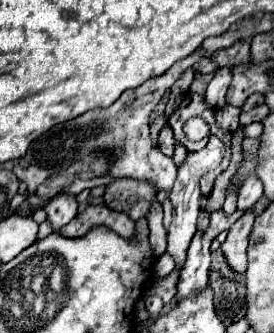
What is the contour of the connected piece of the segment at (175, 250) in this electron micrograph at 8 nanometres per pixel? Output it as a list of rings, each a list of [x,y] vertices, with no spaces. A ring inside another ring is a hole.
[[[209,140],[209,144],[199,150],[199,152],[189,152],[185,162],[177,168],[177,180],[175,180],[175,186],[171,188],[169,192],[169,198],[171,198],[171,204],[173,204],[173,222],[169,226],[169,232],[167,232],[167,252],[175,258],[175,264],[177,266],[183,266],[185,262],[185,254],[187,254],[187,248],[189,248],[189,242],[195,234],[195,224],[197,224],[197,216],[199,216],[199,210],[201,210],[201,190],[199,190],[199,178],[207,172],[207,170],[213,170],[221,164],[225,156],[225,144],[221,140]]]

